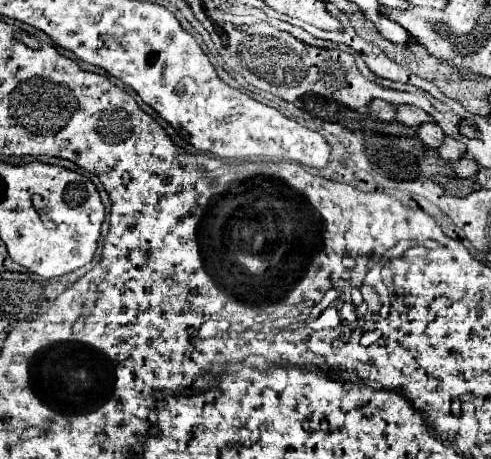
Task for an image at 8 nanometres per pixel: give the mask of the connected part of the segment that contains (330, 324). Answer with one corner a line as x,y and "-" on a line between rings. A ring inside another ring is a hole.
330,306
326,308
321,315
315,319
315,330
320,331
323,329
337,329
342,324
341,317
339,318
339,312
336,307
-
340,323
340,324
339,324

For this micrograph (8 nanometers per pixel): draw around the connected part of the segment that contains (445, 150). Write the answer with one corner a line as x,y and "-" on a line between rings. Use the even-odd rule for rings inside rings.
446,137
444,143
440,145
438,153
440,153
446,161
454,163
454,161
458,161
458,159
462,159
462,157
466,155
466,145
460,143
460,141
456,141
456,139
452,139
452,137

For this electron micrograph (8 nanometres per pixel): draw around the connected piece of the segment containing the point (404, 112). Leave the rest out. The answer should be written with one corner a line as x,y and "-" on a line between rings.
400,105
396,111
396,119
410,127
420,127
426,121
432,121
432,117
426,111
422,111
418,107
410,107
410,105

